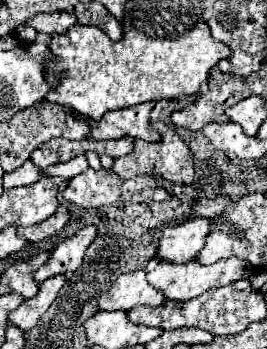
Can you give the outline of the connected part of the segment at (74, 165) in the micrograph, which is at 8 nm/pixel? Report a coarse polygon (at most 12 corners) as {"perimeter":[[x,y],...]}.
{"perimeter":[[84,157],[44,169],[44,174],[72,179],[86,169]]}

